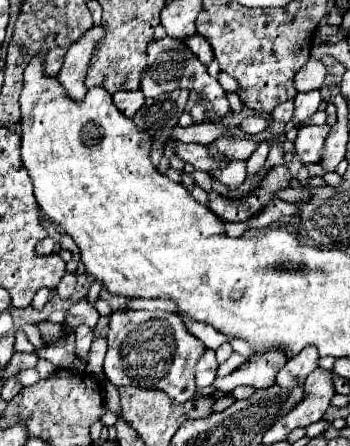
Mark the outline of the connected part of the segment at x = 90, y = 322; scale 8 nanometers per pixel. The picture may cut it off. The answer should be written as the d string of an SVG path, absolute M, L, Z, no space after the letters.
M86 297L79 301L78 303L73 304L68 310L68 317L66 323L71 328L73 328L74 326L73 314L75 314L75 326L77 326L77 322L84 322L90 328L95 327L100 317L95 307L88 302Z

